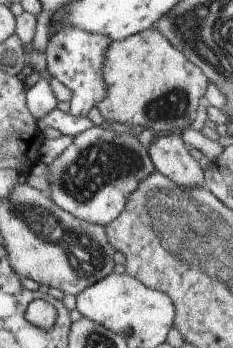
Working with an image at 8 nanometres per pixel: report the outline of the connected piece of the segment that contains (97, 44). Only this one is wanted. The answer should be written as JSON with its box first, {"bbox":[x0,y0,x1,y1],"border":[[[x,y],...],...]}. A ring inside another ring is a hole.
{"bbox":[45,28,109,117],"border":[[[61,28],[49,36],[45,47],[45,70],[72,93],[69,101],[70,115],[87,117],[92,107],[104,97],[107,88],[101,78],[101,63],[104,62],[109,43],[109,39],[103,35],[89,34],[77,28]]]}

